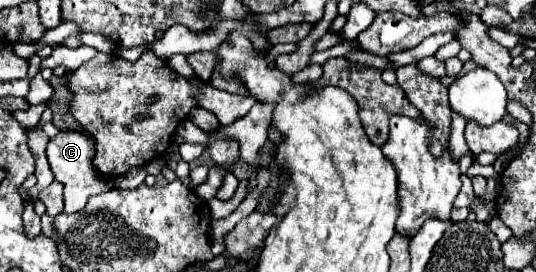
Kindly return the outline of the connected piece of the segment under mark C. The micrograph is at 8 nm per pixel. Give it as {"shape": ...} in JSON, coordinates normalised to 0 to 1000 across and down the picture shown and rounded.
{"shape":[[[121,478],[91,515],[88,588],[91,588],[103,662],[121,684],[121,787],[136,787],[136,779],[151,772],[162,750],[166,721],[200,706],[215,684],[207,654],[192,654],[185,640],[185,625],[174,603],[174,581],[177,581],[177,515],[170,500],[162,500],[159,485]]]}

